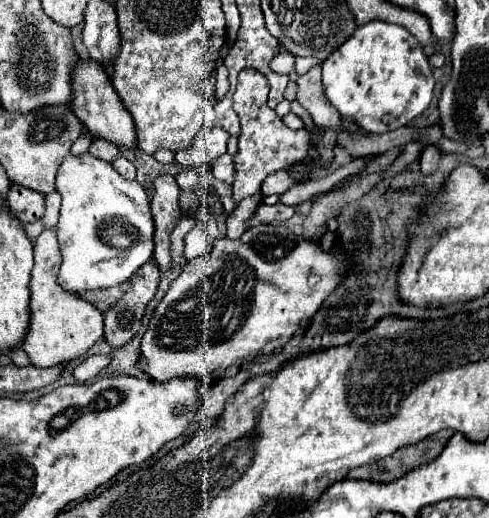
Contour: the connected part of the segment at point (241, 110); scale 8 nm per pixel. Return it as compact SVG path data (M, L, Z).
M242 70L238 76L238 86L234 92L234 110L240 118L240 136L238 136L238 152L234 156L234 190L232 200L238 204L248 196L258 196L262 200L262 182L266 176L276 170L288 168L304 158L310 152L310 134L306 130L294 132L284 126L284 122L276 116L274 110L268 108L268 82L258 70Z

